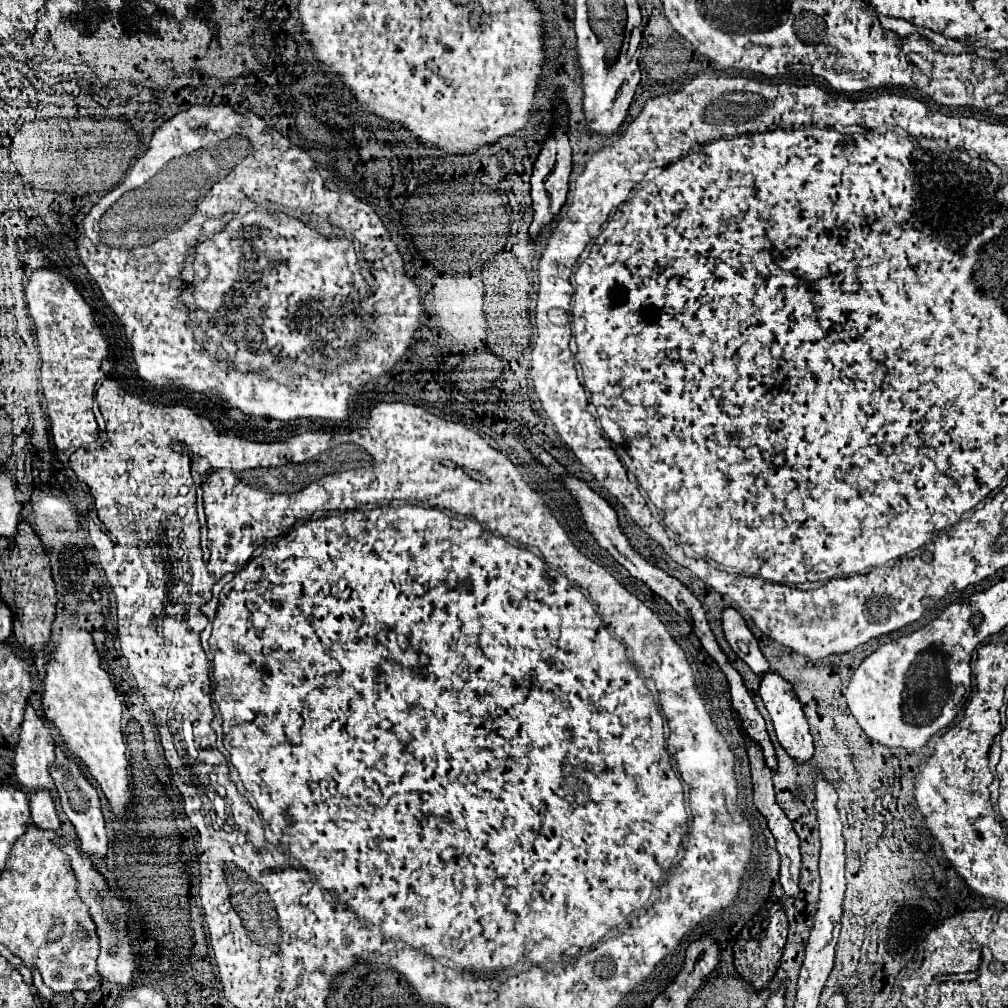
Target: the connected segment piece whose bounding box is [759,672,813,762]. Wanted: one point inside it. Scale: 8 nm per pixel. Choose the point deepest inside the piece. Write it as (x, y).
(790, 723)

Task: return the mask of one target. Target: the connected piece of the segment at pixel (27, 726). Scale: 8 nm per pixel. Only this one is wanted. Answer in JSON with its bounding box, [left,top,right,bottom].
[15,706,57,798]

